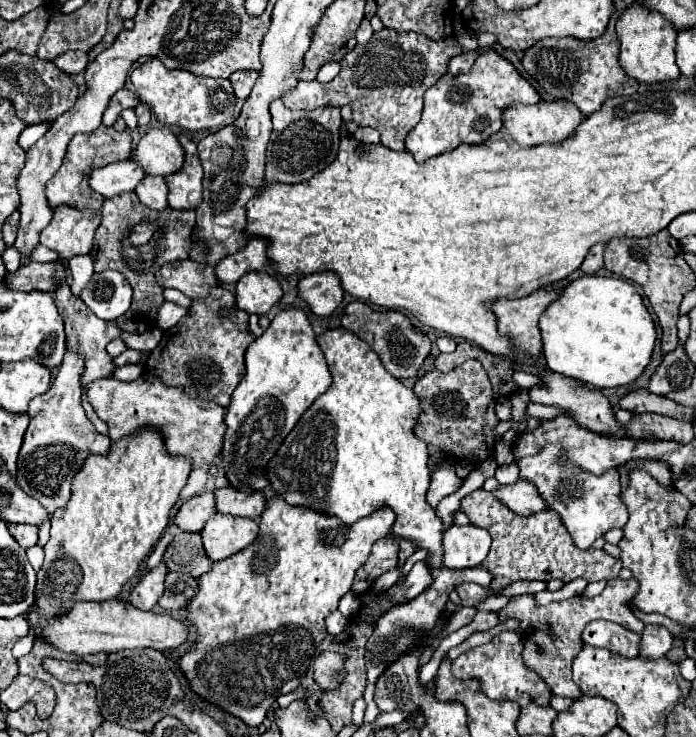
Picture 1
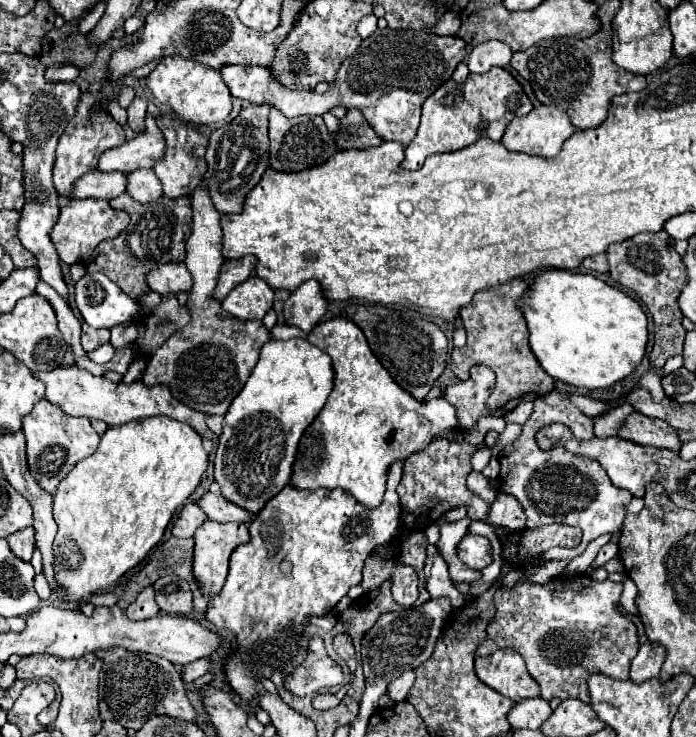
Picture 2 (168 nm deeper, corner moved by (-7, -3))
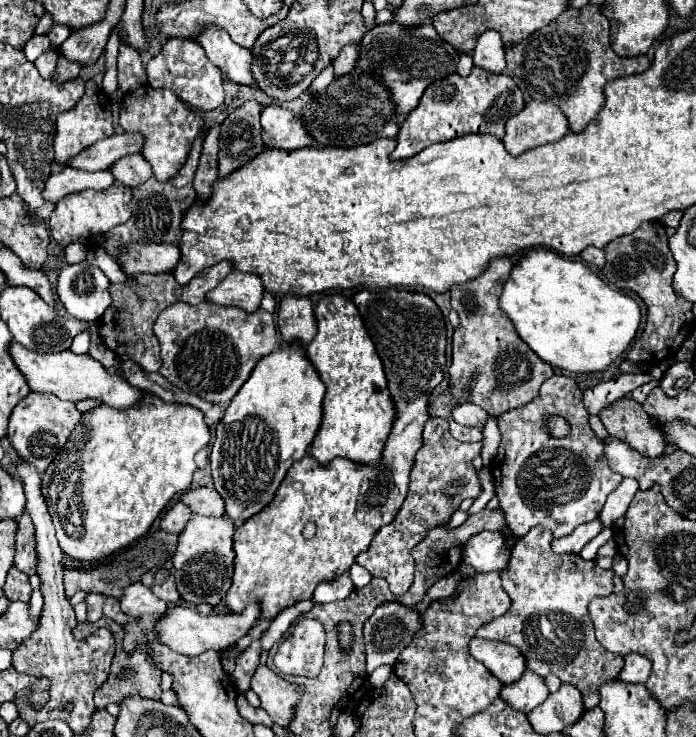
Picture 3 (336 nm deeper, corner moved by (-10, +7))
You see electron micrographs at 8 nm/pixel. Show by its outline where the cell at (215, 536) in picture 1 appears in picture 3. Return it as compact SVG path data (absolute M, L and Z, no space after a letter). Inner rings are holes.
M194 514L190 522L186 524L184 532L180 534L180 546L176 548L174 554L174 568L176 568L176 580L178 580L178 590L184 594L186 602L192 604L220 604L222 598L226 596L230 582L232 582L232 560L234 560L234 550L232 550L232 536L234 536L236 524L228 516L200 516Z

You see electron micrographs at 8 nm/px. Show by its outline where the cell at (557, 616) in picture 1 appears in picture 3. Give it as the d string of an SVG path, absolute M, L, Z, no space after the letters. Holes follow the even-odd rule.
M536 526L516 542L516 546L512 548L512 558L508 562L508 568L502 572L502 588L508 592L512 606L506 614L480 626L474 636L486 640L500 640L516 646L524 654L528 668L538 676L556 674L564 684L578 686L578 690L584 696L584 704L590 710L598 706L598 686L618 678L620 670L624 668L624 656L604 650L596 640L594 624L588 616L588 604L594 596L612 594L614 570L602 570L594 560L584 560L578 554L554 554L550 542L552 542L552 532L542 526Z

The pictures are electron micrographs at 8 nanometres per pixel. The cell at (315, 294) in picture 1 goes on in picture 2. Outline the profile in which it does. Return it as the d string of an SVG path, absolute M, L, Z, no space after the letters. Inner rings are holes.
M309 280L301 284L283 304L283 318L287 326L297 326L305 334L309 334L315 324L323 318L327 310L327 300L323 298L321 284L317 280Z

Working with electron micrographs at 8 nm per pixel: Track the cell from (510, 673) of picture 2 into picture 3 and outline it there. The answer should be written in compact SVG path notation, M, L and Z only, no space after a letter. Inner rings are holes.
M478 640L470 642L470 654L482 662L500 682L514 684L528 670L524 656L514 646L494 640Z

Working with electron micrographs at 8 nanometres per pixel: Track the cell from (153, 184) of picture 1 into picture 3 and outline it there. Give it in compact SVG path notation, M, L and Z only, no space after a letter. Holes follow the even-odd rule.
M130 154L120 158L112 166L112 174L118 182L122 182L128 188L136 188L144 184L148 178L152 178L152 168L148 166L146 158L140 154Z

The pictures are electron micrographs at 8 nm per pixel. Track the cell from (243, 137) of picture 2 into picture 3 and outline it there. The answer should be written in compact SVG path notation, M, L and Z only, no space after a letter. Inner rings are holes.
M248 100L222 122L218 154L220 178L230 176L234 170L248 164L264 150L260 114L262 104L256 100Z

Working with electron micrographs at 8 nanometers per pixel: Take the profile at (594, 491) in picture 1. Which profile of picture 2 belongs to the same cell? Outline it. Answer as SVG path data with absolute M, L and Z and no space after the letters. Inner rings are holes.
M559 388L551 390L549 394L543 394L537 398L531 418L523 424L521 436L517 436L511 444L503 448L503 456L499 456L501 464L501 492L515 496L519 504L525 508L525 528L533 530L551 522L557 524L569 524L579 526L583 530L583 538L577 548L551 548L549 552L543 552L539 556L539 562L547 560L573 560L575 556L583 554L587 544L595 540L601 534L607 532L619 532L625 518L625 506L633 498L631 492L621 490L613 486L607 472L597 464L595 460L573 454L565 448L555 450L541 450L535 442L535 432L547 424L561 422L567 424L575 438L589 440L593 438L593 420L585 416L571 400L567 392L561 392Z

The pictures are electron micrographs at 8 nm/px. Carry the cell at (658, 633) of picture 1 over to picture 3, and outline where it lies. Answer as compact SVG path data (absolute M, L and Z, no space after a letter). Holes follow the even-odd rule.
M636 652L626 654L624 660L626 660L626 664L624 664L624 668L622 668L618 678L624 680L624 682L632 682L632 684L638 684L638 682L644 684L648 680L648 676L650 676L652 660L648 660L642 654L636 654Z

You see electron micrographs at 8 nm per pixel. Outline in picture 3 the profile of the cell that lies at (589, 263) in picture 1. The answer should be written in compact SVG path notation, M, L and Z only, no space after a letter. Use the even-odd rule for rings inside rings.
M588 246L582 250L582 260L586 260L588 264L596 264L596 266L604 266L606 264L606 256L604 256L604 250L596 248L596 246Z

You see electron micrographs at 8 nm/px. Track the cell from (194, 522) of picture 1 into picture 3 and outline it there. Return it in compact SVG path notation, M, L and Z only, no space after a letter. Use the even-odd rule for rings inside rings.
M176 502L168 512L166 516L162 518L160 526L166 530L166 532L172 532L172 534L180 534L184 530L184 526L188 524L192 516L192 510L184 504L184 502Z

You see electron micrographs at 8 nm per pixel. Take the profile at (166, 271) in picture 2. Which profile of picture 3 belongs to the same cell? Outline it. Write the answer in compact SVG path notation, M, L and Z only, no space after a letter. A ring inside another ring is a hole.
M168 244L128 246L118 256L118 264L126 274L174 272L178 262L180 262L180 248Z

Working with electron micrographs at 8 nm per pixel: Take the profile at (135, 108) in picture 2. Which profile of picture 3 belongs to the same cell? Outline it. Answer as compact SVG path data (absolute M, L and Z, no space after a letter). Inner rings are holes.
M142 84L138 90L132 90L124 96L120 104L120 124L126 132L140 132L146 138L142 148L144 158L150 162L154 170L154 178L160 182L168 182L178 174L178 170L186 164L192 142L204 134L204 120L198 112L190 110L172 90L150 88Z

